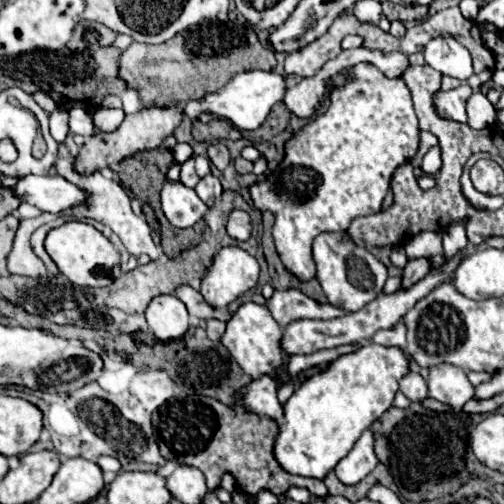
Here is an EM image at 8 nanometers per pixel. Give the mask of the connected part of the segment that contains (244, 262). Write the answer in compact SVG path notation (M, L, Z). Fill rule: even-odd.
M230 245L222 247L202 277L200 293L214 307L228 307L234 299L254 289L258 283L258 261L244 249Z

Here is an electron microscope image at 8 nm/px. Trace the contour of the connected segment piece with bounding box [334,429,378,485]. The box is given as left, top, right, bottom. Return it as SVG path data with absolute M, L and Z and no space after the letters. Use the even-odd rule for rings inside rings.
M368 429L360 435L354 449L344 459L340 459L340 463L336 465L334 471L342 483L354 485L360 479L364 479L376 467L376 463L378 463L378 459L374 453L374 435Z

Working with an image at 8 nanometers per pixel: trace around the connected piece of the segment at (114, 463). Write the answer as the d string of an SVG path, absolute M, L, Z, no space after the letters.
M100 457L98 465L104 471L106 479L110 479L110 475L116 475L120 471L120 461L116 457Z

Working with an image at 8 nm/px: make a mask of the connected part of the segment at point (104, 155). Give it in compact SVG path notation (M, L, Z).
M142 107L138 113L126 115L122 125L116 131L112 131L112 133L96 131L94 135L86 137L82 149L76 157L76 169L80 173L92 173L92 171L108 167L112 163L120 163L120 159L130 157L136 151L154 149L164 141L164 137L174 133L174 129L182 123L182 119L184 119L184 113L170 109L170 107Z

